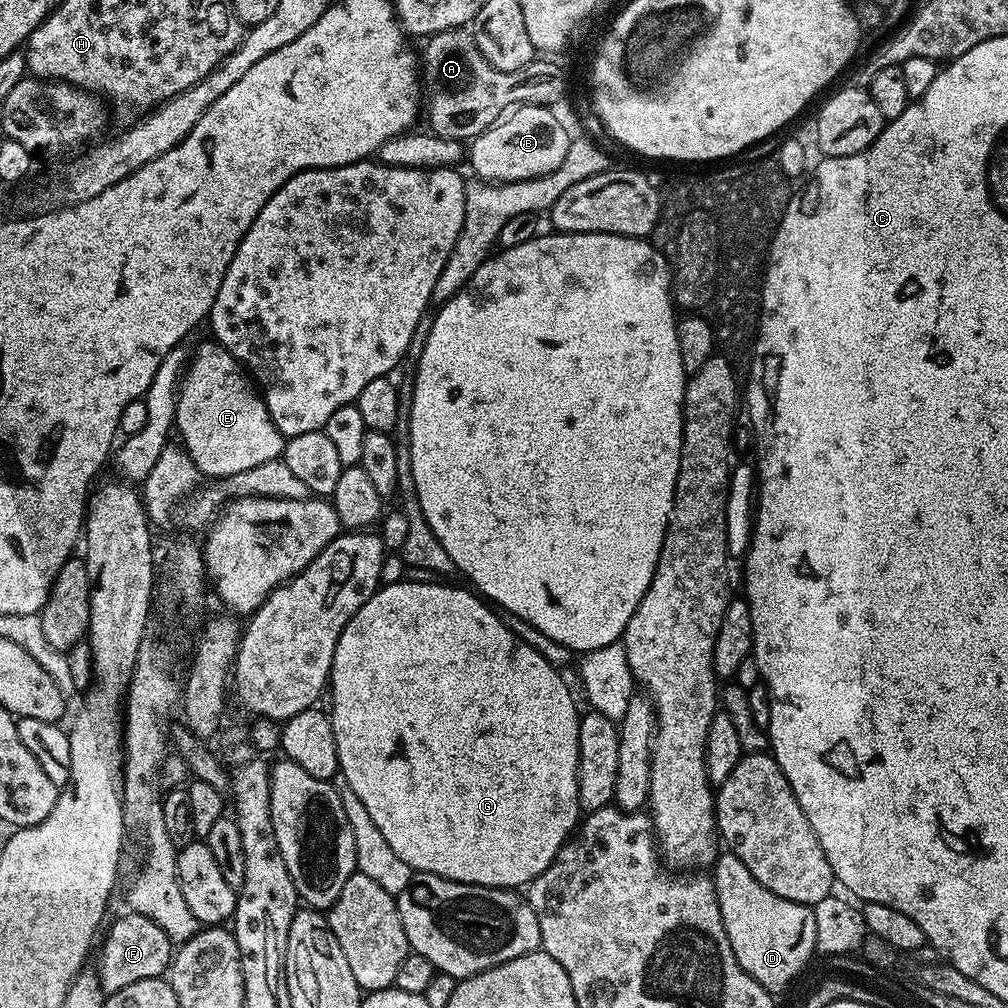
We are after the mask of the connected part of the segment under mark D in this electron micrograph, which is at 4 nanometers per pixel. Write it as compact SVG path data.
M727 850L721 851L716 857L714 883L718 906L722 910L722 922L726 926L726 938L730 938L730 950L734 950L738 966L742 966L742 970L746 970L746 974L750 974L754 982L758 982L769 992L779 993L779 988L786 987L807 966L808 959L816 952L813 909L807 904L778 898L778 894L766 890L766 886L762 886L762 882L758 882L758 878L754 878L754 874L746 870L746 862Z

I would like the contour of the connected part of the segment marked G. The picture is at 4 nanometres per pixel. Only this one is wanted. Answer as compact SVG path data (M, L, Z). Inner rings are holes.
M404 580L401 584L387 584L377 588L376 593L352 615L350 622L346 622L346 626L338 638L338 646L334 650L330 677L330 696L332 692L330 719L334 730L334 742L338 750L339 775L344 776L346 782L350 782L350 790L354 790L354 794L358 794L362 806L366 806L366 814L370 814L370 818L374 818L374 826L378 826L378 830L382 830L382 838L386 838L386 842L390 842L394 854L398 854L398 858L402 858L402 862L406 862L415 871L438 874L447 880L463 884L477 884L483 888L523 889L531 884L534 878L538 878L538 874L542 874L542 870L546 870L546 866L550 866L550 862L556 860L558 850L576 831L582 819L582 809L578 802L578 726L581 713L576 712L576 700L572 697L567 682L560 677L563 676L561 669L542 654L538 654L538 650L534 650L534 646L522 642L522 638L515 636L509 630L505 617L495 607L485 603L475 591L469 590L467 587L464 587L465 589L455 588L452 584L423 584L420 580Z

